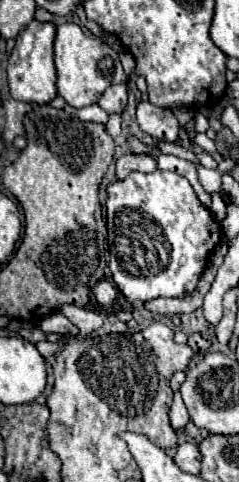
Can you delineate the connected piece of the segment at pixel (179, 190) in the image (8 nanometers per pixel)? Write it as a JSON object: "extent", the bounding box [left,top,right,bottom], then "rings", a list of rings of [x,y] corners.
{"extent":[106,170,222,304],"rings":[[[154,170],[150,174],[132,172],[124,180],[116,180],[106,188],[106,226],[110,246],[110,272],[118,290],[132,302],[140,304],[154,298],[180,298],[190,294],[212,254],[222,242],[220,224],[212,218],[210,210],[198,200],[190,182],[174,172]]]}

